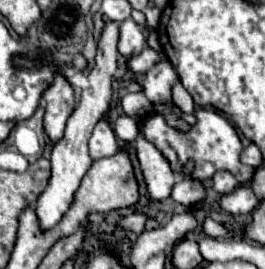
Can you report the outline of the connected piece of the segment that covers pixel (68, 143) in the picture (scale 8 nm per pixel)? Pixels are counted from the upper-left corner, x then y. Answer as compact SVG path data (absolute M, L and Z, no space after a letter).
M105 21L101 37L97 41L95 67L89 71L89 87L83 89L81 99L79 99L75 111L71 113L71 117L67 121L65 135L53 147L53 153L51 153L51 181L49 181L47 189L39 195L39 199L35 203L37 217L39 217L43 229L51 229L63 217L63 213L71 205L73 193L77 191L83 175L87 173L87 169L93 163L93 159L89 157L87 141L91 137L93 127L97 125L99 119L103 119L103 115L107 113L109 103L111 103L111 81L113 81L113 73L117 69L117 59L119 59L117 43L119 43L119 23L117 21Z

